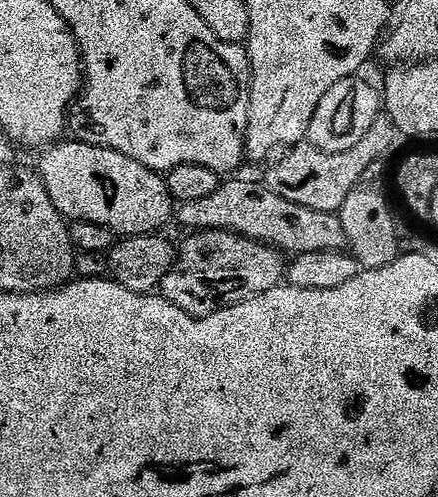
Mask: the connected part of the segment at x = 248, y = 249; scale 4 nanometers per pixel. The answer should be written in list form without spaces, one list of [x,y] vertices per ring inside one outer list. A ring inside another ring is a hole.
[[[206,231],[205,238],[211,242],[202,242],[202,237],[195,236],[192,242],[180,245],[177,250],[177,261],[173,269],[167,273],[165,296],[177,308],[185,311],[199,311],[211,314],[217,309],[215,302],[219,298],[219,290],[214,286],[215,278],[239,278],[239,286],[243,292],[264,294],[274,286],[280,285],[285,278],[285,258],[273,246],[264,246],[251,238],[243,238],[240,234],[228,233],[223,246],[215,241],[221,238],[220,231]]]

